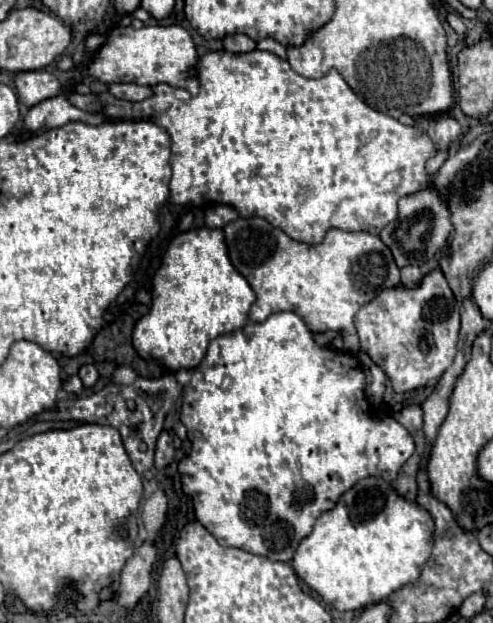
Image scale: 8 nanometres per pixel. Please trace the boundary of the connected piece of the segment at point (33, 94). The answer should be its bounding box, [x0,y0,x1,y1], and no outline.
[16,71,62,107]

